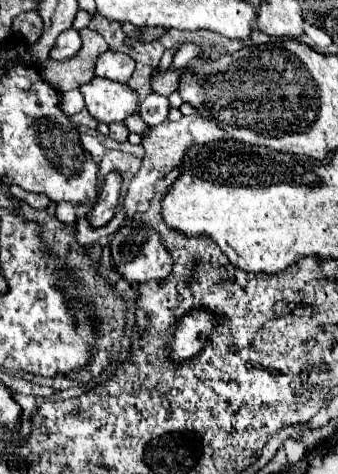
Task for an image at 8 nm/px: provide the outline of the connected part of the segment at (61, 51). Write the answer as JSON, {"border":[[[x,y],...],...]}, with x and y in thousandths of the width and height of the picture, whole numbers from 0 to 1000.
{"border":[[[195,61],[189,70],[178,70],[178,78],[166,82],[166,95],[160,103],[148,108],[148,120],[154,124],[201,124],[213,120],[219,112],[231,112],[243,99],[243,82],[237,82],[237,70],[219,65],[219,61]]]}

